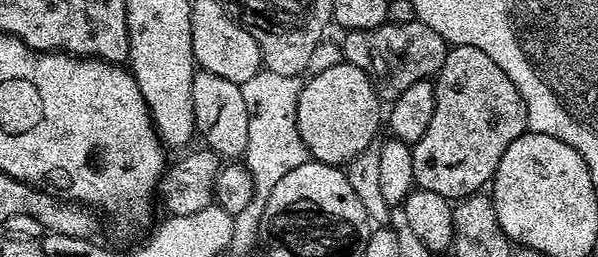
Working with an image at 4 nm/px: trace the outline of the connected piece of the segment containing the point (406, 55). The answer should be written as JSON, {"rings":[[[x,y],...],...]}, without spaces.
{"rings":[[[417,19],[408,23],[381,25],[378,29],[352,29],[340,41],[345,64],[358,65],[376,83],[379,94],[393,99],[408,91],[412,83],[433,78],[444,63],[448,46],[446,40],[432,27]]]}

